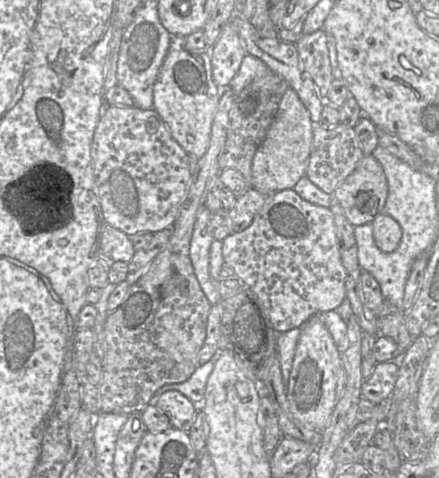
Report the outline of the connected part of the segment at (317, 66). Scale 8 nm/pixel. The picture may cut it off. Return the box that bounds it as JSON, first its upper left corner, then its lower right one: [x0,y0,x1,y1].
[295,31,334,99]

